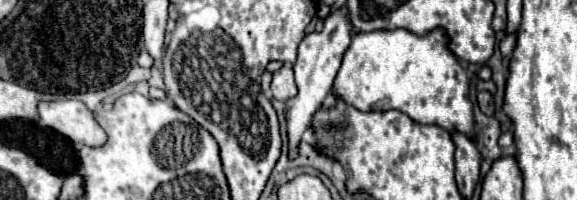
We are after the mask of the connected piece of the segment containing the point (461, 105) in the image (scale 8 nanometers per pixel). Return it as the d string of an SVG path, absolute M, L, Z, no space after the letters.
M379 29L379 31L361 31L353 35L351 47L343 55L341 69L333 83L333 93L339 95L345 103L351 103L359 111L383 111L397 109L409 115L417 123L439 125L447 131L457 131L469 139L477 137L473 103L469 99L469 77L455 53L449 49L449 37L443 29L433 29L427 35L415 35L407 29Z

